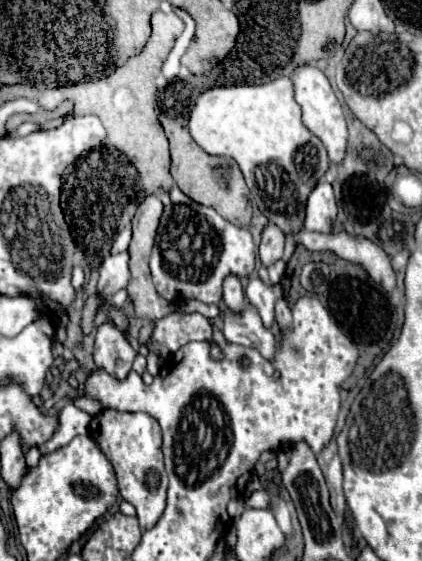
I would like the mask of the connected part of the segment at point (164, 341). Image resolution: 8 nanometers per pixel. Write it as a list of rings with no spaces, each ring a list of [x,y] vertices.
[[[172,313],[164,319],[156,319],[152,331],[152,351],[162,359],[170,359],[188,341],[212,339],[212,327],[200,313]]]

